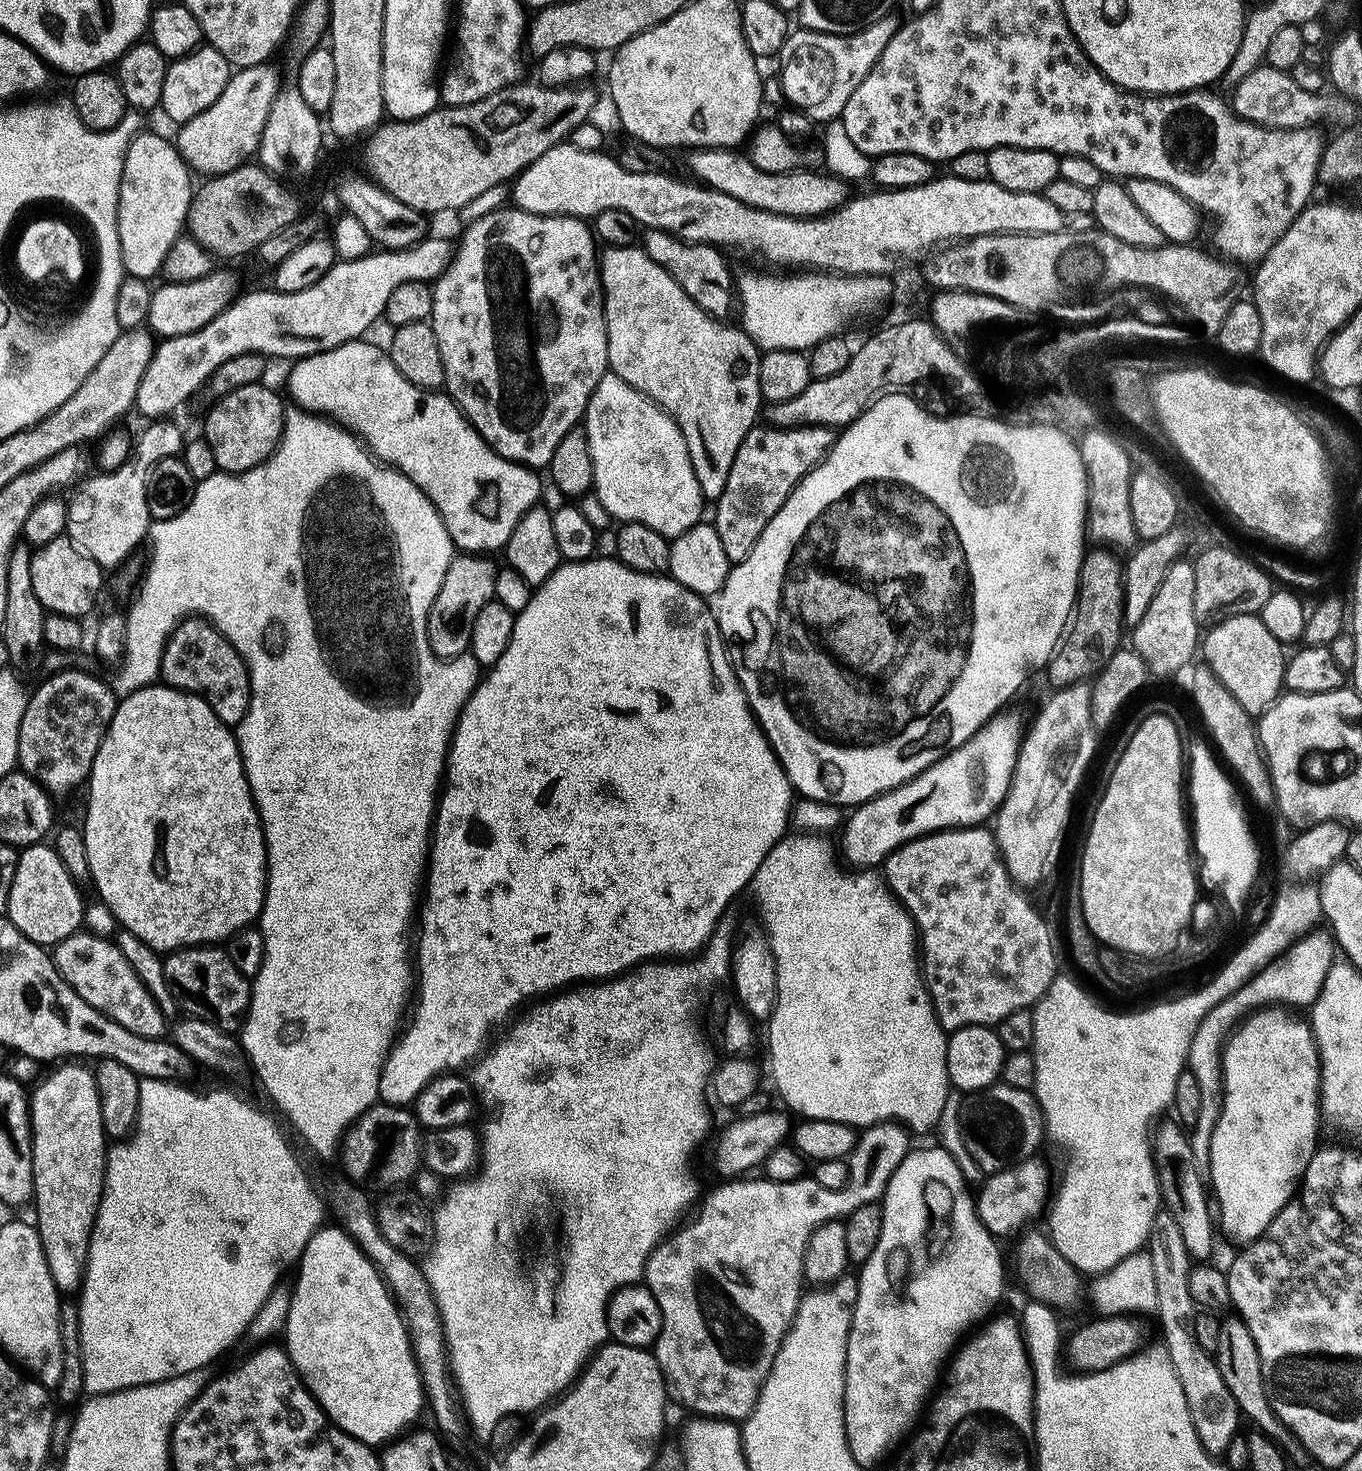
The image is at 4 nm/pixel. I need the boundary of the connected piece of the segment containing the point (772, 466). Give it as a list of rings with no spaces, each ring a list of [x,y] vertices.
[[[757,426],[746,434],[746,442],[742,442],[742,450],[734,458],[730,482],[726,482],[722,498],[714,504],[718,538],[722,538],[726,558],[730,558],[732,565],[746,562],[754,554],[754,546],[758,546],[758,538],[762,538],[766,526],[774,522],[778,510],[786,506],[800,483],[828,457],[837,439],[831,428]]]

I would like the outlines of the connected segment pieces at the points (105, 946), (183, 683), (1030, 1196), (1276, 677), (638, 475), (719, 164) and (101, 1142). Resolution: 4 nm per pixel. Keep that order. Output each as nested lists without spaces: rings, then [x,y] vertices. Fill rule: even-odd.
[[[70,936],[54,948],[56,969],[60,977],[74,989],[101,1016],[112,1020],[118,1026],[130,1030],[147,1040],[163,1040],[170,1024],[156,1000],[148,993],[148,987],[126,962],[119,943],[103,940],[100,936]]]
[[[189,618],[177,626],[168,640],[168,645],[164,648],[164,661],[160,667],[160,675],[167,687],[176,688],[179,692],[188,692],[191,696],[197,696],[206,701],[227,728],[239,729],[240,723],[250,714],[252,676],[248,673],[246,662],[242,654],[238,654],[236,647],[208,620]]]
[[[1029,1158],[1023,1162],[1017,1163],[1015,1166],[995,1174],[989,1175],[988,1180],[984,1184],[984,1189],[981,1190],[980,1196],[978,1192],[978,1211],[980,1221],[990,1230],[990,1234],[997,1238],[1005,1238],[1011,1232],[1018,1228],[1023,1229],[1024,1223],[1027,1220],[1032,1220],[1040,1211],[1045,1211],[1046,1205],[1050,1200],[1050,1188],[1048,1192],[1048,1168],[1040,1161],[1040,1158]]]
[[[1239,616],[1207,629],[1202,656],[1208,667],[1253,718],[1259,718],[1280,699],[1288,679],[1286,645],[1270,632],[1260,616]]]
[[[611,374],[604,376],[588,403],[586,431],[594,458],[594,496],[613,521],[645,524],[650,530],[658,530],[658,534],[675,538],[705,519],[706,501],[694,474],[686,438],[672,417],[649,396],[643,396],[634,386],[622,382],[622,378]]]
[[[702,148],[691,153],[692,156],[688,160],[688,168],[693,172],[696,176],[701,176],[703,183],[707,185],[707,187],[711,188],[713,192],[721,192],[722,194],[726,194],[730,198],[734,198],[738,202],[742,202],[747,206],[747,208],[757,208],[758,210],[762,210],[763,212],[769,212],[770,214],[774,214],[775,216],[795,216],[798,220],[807,220],[809,218],[815,218],[818,216],[827,216],[829,212],[836,212],[840,208],[843,208],[846,201],[849,199],[850,193],[848,193],[849,185],[845,183],[844,180],[837,178],[835,175],[826,174],[823,176],[823,171],[820,170],[797,170],[790,173],[780,173],[780,174],[766,174],[763,170],[758,170],[758,167],[754,164],[752,160],[749,159],[747,155],[742,154],[736,150],[729,150],[727,148]]]
[[[68,1062],[53,1067],[56,1069],[35,1085],[30,1096],[36,1187],[34,1224],[46,1250],[50,1274],[57,1289],[64,1294],[75,1293],[83,1285],[84,1274],[88,1270],[88,1255],[104,1197],[110,1151],[110,1141],[104,1133],[95,1071],[80,1064],[83,1063]]]

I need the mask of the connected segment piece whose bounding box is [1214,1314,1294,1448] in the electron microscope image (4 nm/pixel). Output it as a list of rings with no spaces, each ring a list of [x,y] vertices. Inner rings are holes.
[[[1239,1315],[1225,1317],[1221,1323],[1220,1341],[1214,1353],[1214,1359],[1219,1366],[1219,1372],[1226,1381],[1231,1394],[1241,1411],[1241,1415],[1248,1421],[1254,1422],[1253,1427],[1265,1436],[1275,1440],[1281,1447],[1288,1448],[1294,1442],[1291,1429],[1288,1429],[1278,1418],[1273,1409],[1271,1395],[1268,1391],[1266,1381],[1266,1369],[1261,1362],[1260,1348],[1256,1344],[1256,1339],[1250,1334],[1243,1319]]]

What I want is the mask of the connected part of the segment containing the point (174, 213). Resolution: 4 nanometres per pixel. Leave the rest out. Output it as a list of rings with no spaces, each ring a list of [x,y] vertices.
[[[147,132],[133,140],[124,159],[124,181],[120,187],[120,245],[127,275],[152,282],[155,276],[159,277],[163,273],[166,254],[170,254],[174,242],[185,235],[188,212],[194,197],[194,176],[175,143],[168,141],[167,144],[162,137]]]

